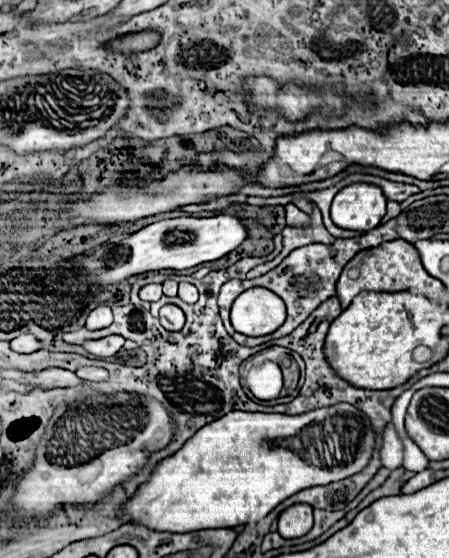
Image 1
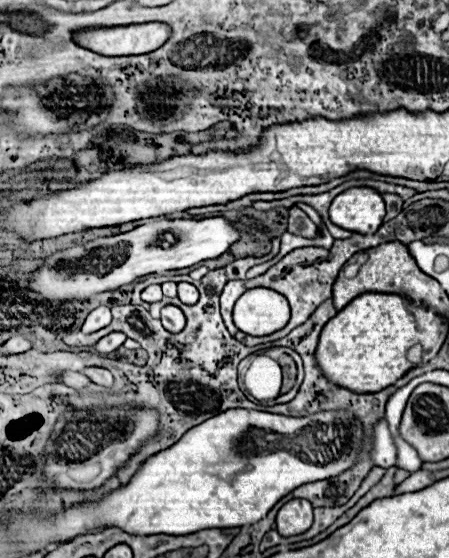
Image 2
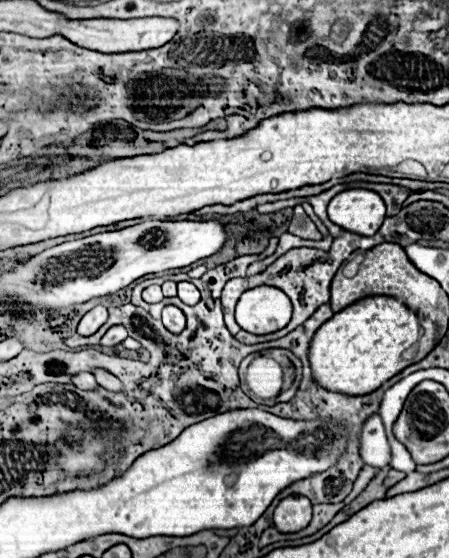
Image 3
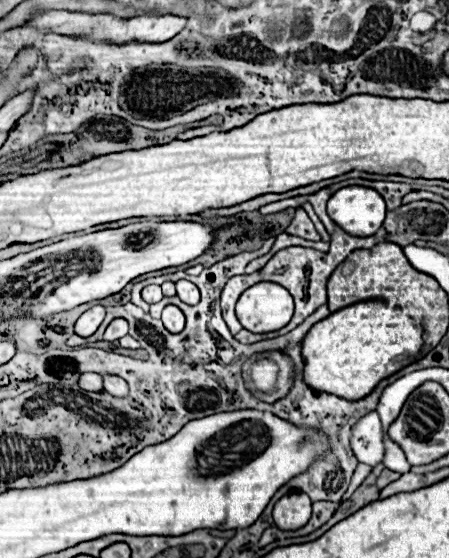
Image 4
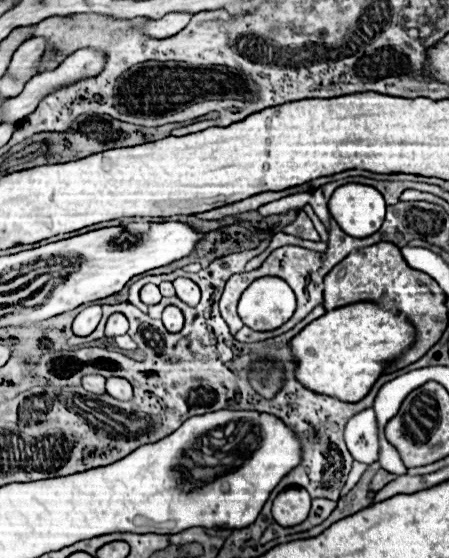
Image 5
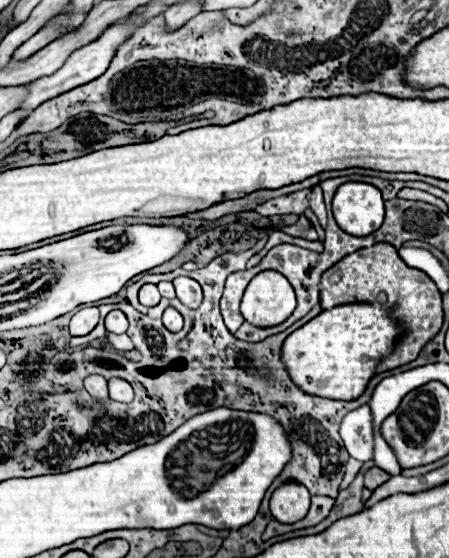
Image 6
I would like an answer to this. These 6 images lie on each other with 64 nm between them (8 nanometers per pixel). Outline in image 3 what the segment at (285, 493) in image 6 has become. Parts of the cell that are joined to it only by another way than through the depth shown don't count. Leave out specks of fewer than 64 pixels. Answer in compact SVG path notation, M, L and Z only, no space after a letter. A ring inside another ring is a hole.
M306 496L286 498L274 510L274 524L284 534L304 530L310 524L310 520L312 520L312 504Z

